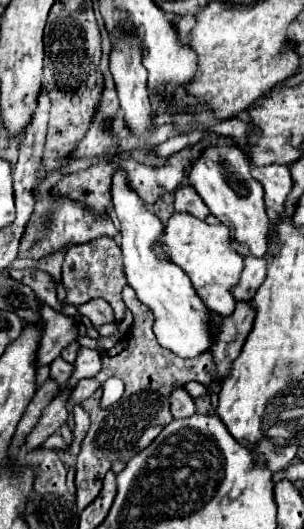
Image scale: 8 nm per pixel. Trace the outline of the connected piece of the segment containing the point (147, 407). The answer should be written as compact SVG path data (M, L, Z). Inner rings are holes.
M124 286L122 298L128 306L128 310L134 316L134 328L128 336L124 336L112 350L102 354L102 370L98 372L96 380L100 382L100 388L96 394L92 394L88 400L82 402L84 410L90 414L90 430L82 442L82 450L78 454L78 466L76 466L76 506L78 510L84 510L100 492L104 474L112 468L114 460L128 462L132 456L136 456L140 450L144 450L166 424L174 420L170 412L170 394L176 388L182 388L186 382L196 380L204 386L210 386L218 380L216 362L212 356L212 350L202 352L202 356L196 358L180 358L166 348L162 348L156 340L156 334L152 330L154 326L154 314L150 308L146 308L142 302L138 302L138 296L134 288ZM110 376L116 376L124 382L126 390L120 398L120 402L102 408L102 382Z

